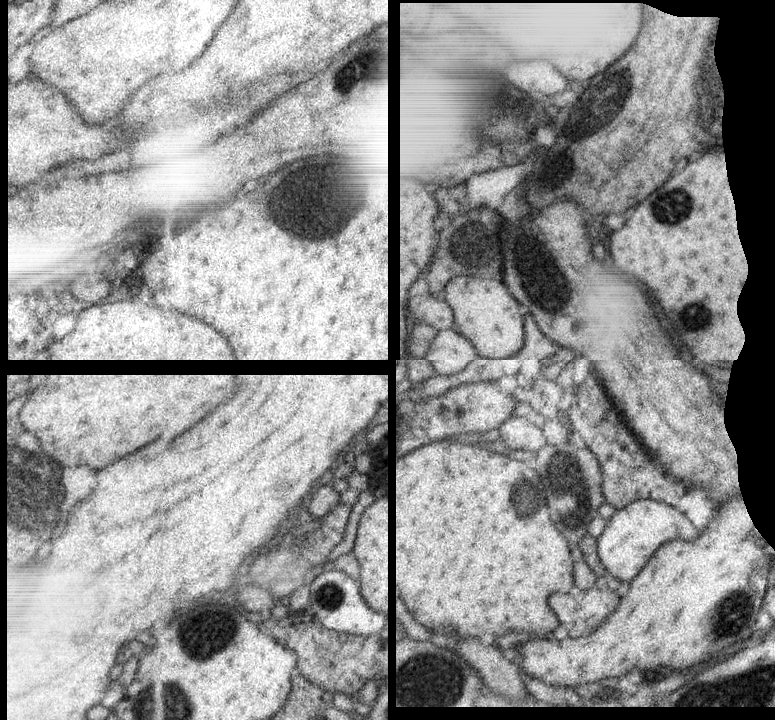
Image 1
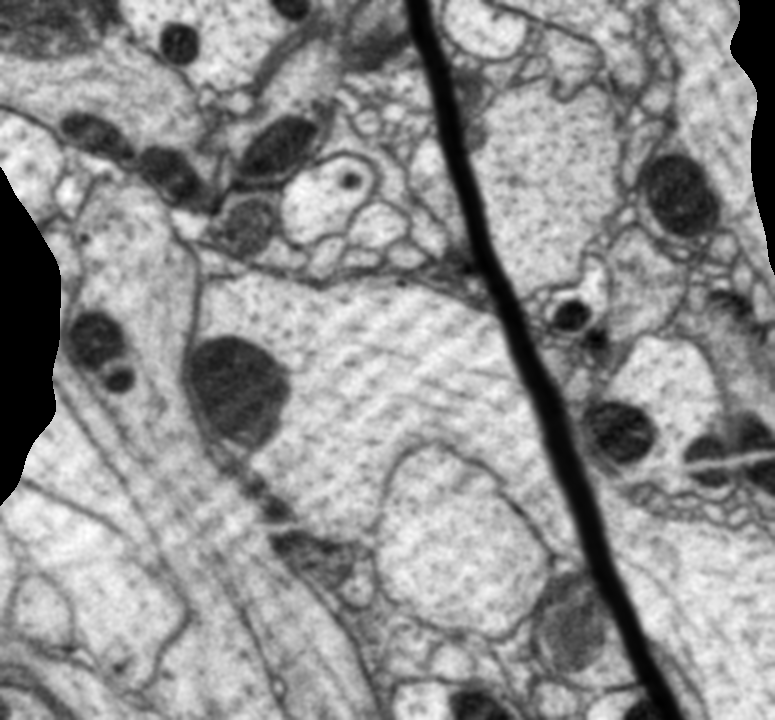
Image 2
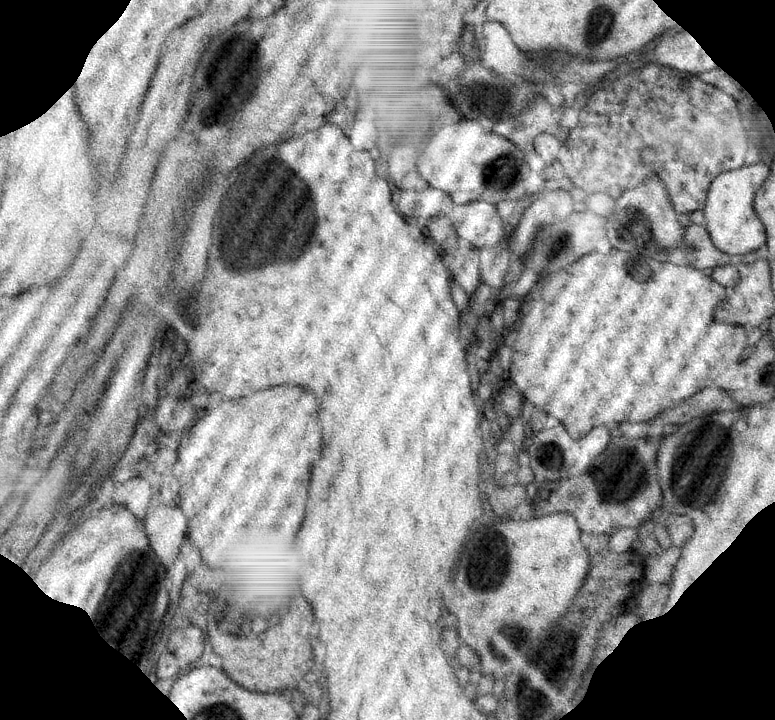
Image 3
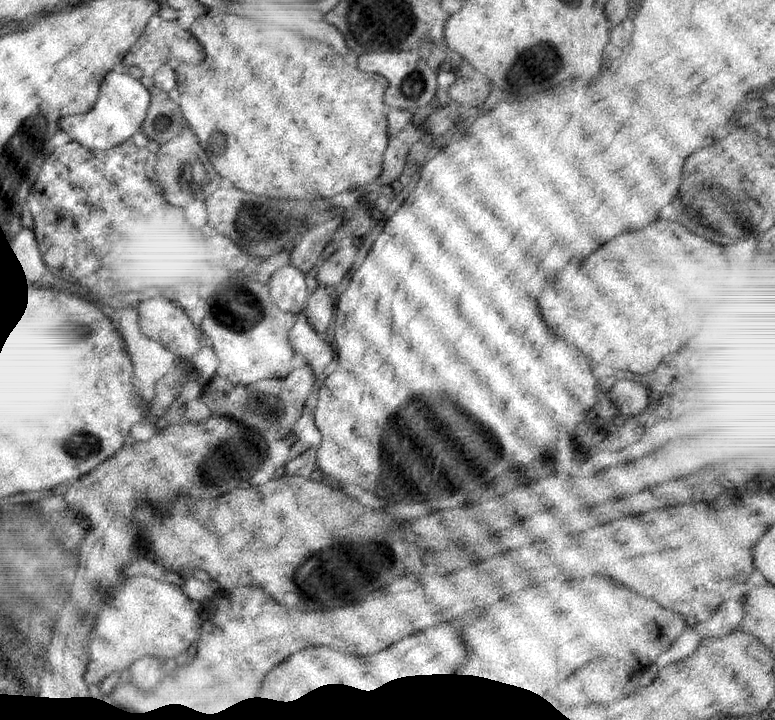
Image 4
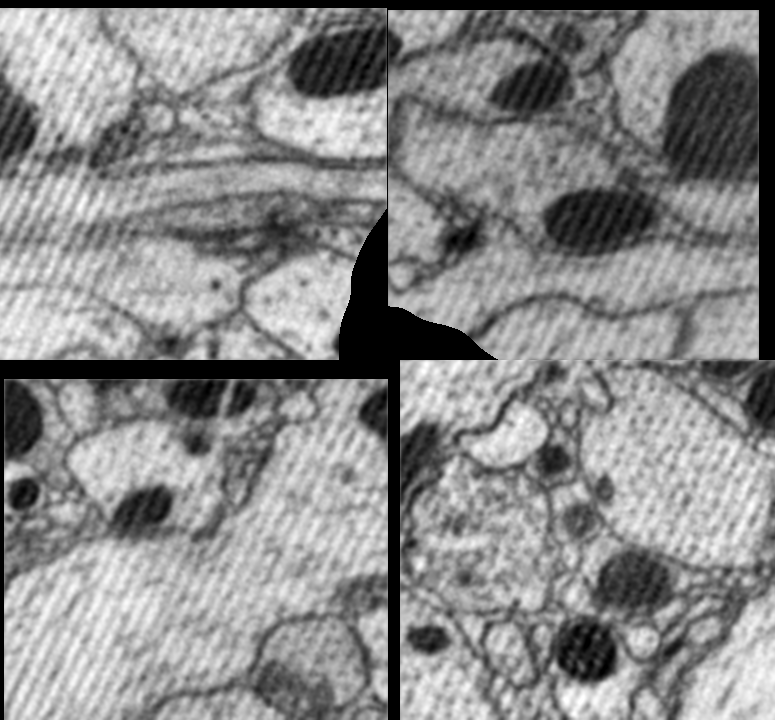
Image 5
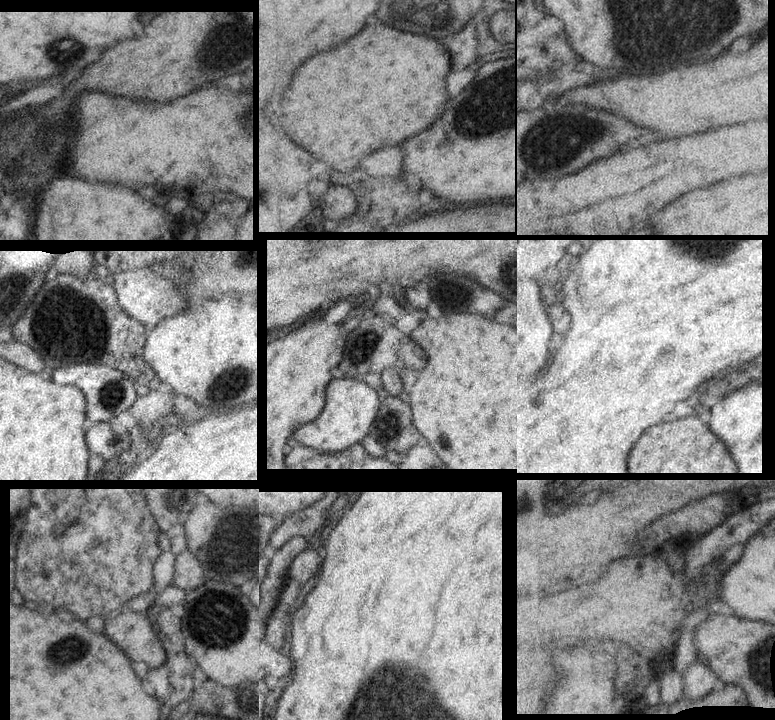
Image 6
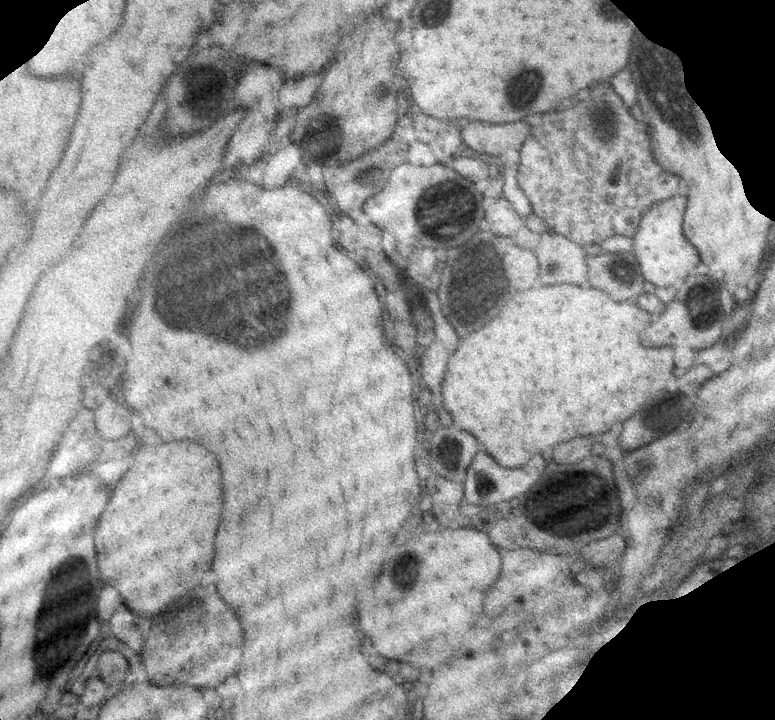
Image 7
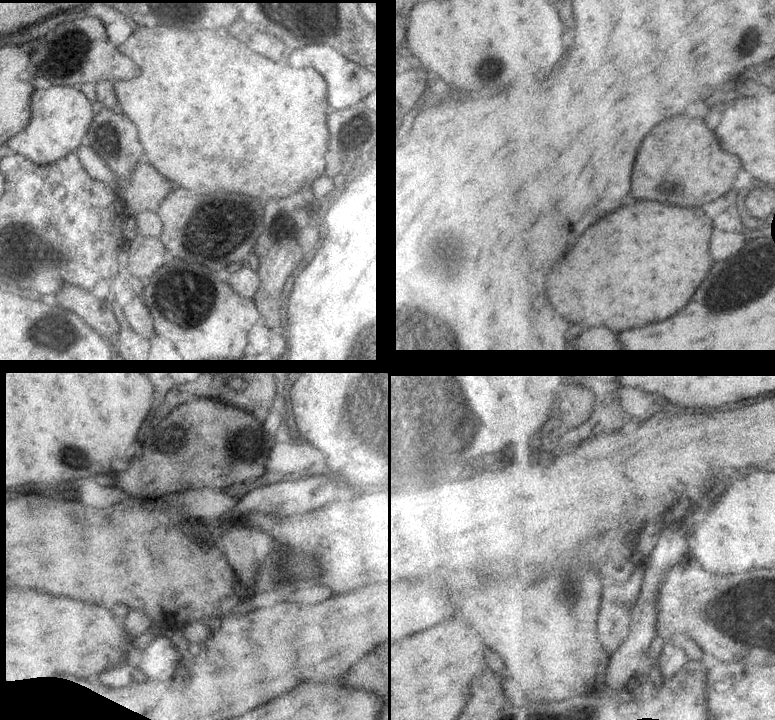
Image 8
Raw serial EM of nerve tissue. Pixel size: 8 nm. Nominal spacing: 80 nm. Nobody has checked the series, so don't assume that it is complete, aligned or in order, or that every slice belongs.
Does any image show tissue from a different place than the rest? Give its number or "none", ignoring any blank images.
none

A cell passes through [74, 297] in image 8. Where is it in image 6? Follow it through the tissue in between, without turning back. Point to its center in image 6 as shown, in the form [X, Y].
[131, 632]

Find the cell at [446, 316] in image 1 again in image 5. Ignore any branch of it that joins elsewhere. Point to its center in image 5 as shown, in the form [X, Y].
[645, 701]

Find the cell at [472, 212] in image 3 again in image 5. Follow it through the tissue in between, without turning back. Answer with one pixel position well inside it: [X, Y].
[641, 642]

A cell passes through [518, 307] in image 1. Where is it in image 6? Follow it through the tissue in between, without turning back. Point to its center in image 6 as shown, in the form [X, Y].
[232, 642]

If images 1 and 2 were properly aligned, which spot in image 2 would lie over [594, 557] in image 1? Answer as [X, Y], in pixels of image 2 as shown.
[513, 60]

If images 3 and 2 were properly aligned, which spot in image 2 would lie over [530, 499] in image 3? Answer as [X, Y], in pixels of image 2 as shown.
[593, 359]

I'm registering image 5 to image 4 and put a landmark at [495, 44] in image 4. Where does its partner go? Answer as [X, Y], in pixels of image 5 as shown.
[112, 473]

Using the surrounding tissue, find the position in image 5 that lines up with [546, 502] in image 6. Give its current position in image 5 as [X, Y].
[92, 160]

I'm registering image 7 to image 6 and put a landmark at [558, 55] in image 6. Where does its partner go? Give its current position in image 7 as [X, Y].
[256, 155]

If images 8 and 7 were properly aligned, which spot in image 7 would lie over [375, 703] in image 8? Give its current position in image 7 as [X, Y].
[45, 59]

